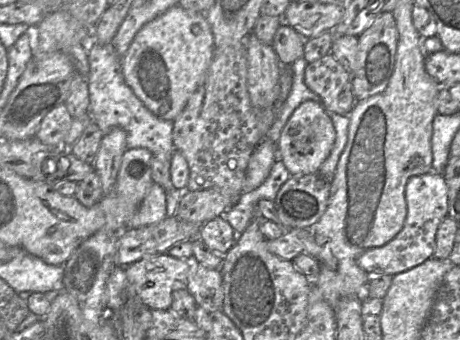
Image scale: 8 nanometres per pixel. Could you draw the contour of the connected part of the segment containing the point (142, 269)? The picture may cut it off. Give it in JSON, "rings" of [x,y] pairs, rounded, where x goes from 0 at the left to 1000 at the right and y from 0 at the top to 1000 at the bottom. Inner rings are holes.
{"rings":[[[359,741],[348,750],[320,753],[289,771],[272,785],[272,800],[280,832],[309,891],[328,912],[370,912],[376,859],[407,847],[415,765],[422,762],[389,762]]]}

